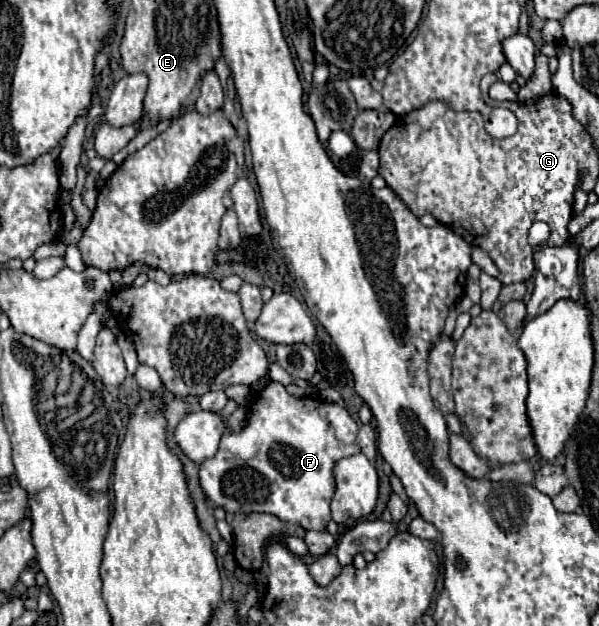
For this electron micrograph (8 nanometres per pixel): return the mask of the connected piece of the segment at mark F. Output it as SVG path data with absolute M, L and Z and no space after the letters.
M271 381L263 391L257 393L257 397L251 401L249 405L249 413L247 413L247 419L243 423L243 429L241 431L233 431L231 427L227 427L227 431L223 433L221 437L221 443L219 443L219 451L215 457L203 461L199 465L199 483L201 483L201 489L205 493L205 499L211 507L221 507L225 509L227 513L271 513L275 517L279 517L281 521L289 521L289 523L297 523L305 529L315 529L315 531L325 531L327 527L327 521L331 519L331 511L329 511L329 503L331 503L331 497L333 497L333 491L335 491L335 479L333 479L333 467L339 459L343 457L349 457L349 455L355 455L359 453L359 447L357 447L357 431L359 431L359 425L351 419L351 415L347 413L345 407L337 405L337 403L327 403L327 401L321 401L321 399L315 399L315 397L293 397L287 393L287 389L281 385L281 383L275 383Z

